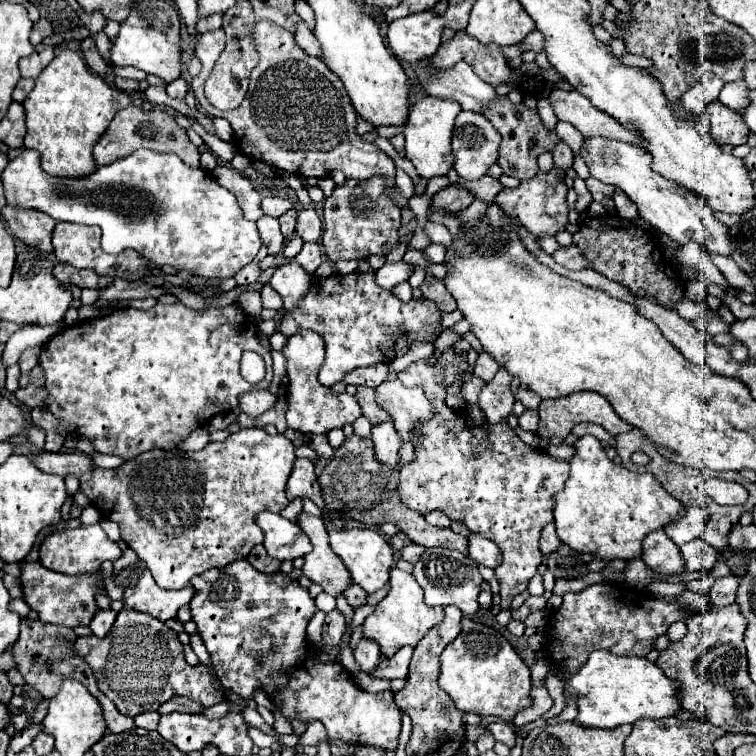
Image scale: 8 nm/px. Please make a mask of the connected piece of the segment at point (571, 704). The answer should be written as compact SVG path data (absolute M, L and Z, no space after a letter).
M572 697L570 701L566 701L566 707L562 709L562 713L560 713L558 717L552 717L552 719L548 719L546 723L552 723L552 725L556 725L556 723L562 723L562 721L574 721L574 719L576 719L576 715L578 715L578 711L576 711L576 699Z

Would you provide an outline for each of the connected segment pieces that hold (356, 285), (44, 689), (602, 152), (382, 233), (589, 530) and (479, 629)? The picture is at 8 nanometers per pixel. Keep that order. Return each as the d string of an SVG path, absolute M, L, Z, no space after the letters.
M350 273L350 275L334 275L322 281L316 281L304 297L298 301L298 305L292 311L284 311L280 319L280 333L290 337L305 329L316 331L324 343L326 343L326 361L320 369L320 383L326 387L332 387L336 381L340 381L346 373L368 367L374 363L390 363L392 359L404 355L414 341L422 343L434 343L442 333L442 311L434 301L428 299L412 299L408 303L396 299L388 289L382 289L374 281L374 273Z
M22 619L20 625L20 637L14 645L14 659L18 663L18 671L22 673L22 677L26 679L28 685L32 685L36 691L40 691L44 697L54 697L60 691L60 685L66 677L72 677L80 683L84 683L88 687L88 691L100 701L102 709L104 709L104 719L108 725L110 733L124 733L124 731L132 731L134 719L122 715L114 703L98 689L96 679L92 675L92 669L88 667L88 663L84 663L80 657L74 655L74 651L70 649L70 645L76 641L76 635L72 629L68 627L60 627L60 625L48 625L42 621L30 621L30 619Z
M588 137L582 145L582 159L588 165L592 177L620 187L638 205L640 217L644 221L648 221L658 231L670 235L680 245L686 245L688 241L698 241L706 251L714 251L720 255L732 253L728 227L714 219L708 203L704 203L704 199L696 195L696 191L686 191L678 183L672 183L670 179L664 179L660 173L652 171L652 157L642 147L606 137Z
M372 177L366 183L348 179L336 187L330 197L324 199L324 233L322 247L330 261L338 259L362 259L370 255L388 255L398 243L400 209L386 197L384 179Z
M584 435L576 445L576 453L570 459L570 477L566 481L566 487L556 495L556 507L554 507L554 523L558 531L558 539L580 553L592 553L596 559L612 561L612 559L624 559L632 561L642 555L642 541L648 533L664 529L668 523L684 515L684 505L676 501L650 473L636 475L622 465L614 465L600 441L592 435Z
M462 617L462 631L440 655L440 689L450 695L460 711L494 715L512 721L520 709L532 705L530 669L512 649L504 635L468 617Z

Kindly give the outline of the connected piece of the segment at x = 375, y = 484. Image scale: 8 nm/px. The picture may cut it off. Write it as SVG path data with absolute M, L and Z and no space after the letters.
M358 435L344 441L340 449L336 449L334 459L326 465L322 475L318 477L318 483L322 487L322 497L326 501L326 509L342 509L346 505L346 511L352 519L372 527L382 523L396 525L410 541L424 545L424 547L446 547L456 549L464 555L468 555L468 539L462 535L456 535L452 529L440 529L432 527L424 521L424 517L416 511L410 511L400 503L400 497L396 495L396 479L398 471L392 471L390 467L384 467L374 457L374 447L370 439L362 439Z

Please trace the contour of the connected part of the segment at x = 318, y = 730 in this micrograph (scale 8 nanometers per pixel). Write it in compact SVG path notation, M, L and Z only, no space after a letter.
M308 723L306 733L300 735L300 745L320 745L324 741L328 743L328 735L326 735L326 729L322 725Z

